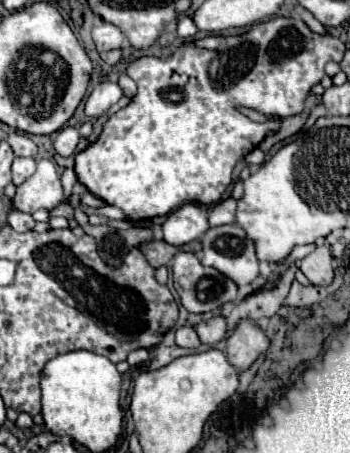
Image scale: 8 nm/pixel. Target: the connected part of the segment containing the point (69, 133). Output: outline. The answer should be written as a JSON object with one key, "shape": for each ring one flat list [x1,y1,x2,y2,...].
{"shape":[[65,127,63,131,59,131,57,139,55,139,55,151,63,157,69,157,75,153,75,147,77,147,77,141,79,141,79,133,77,129,73,127]]}

